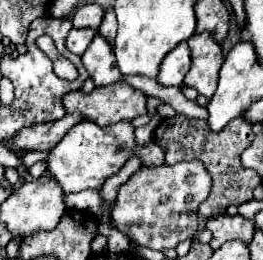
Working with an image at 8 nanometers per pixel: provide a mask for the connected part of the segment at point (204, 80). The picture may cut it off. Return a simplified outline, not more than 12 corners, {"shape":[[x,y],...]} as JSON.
{"shape":[[211,33],[193,35],[185,85],[211,99],[223,65]]}

